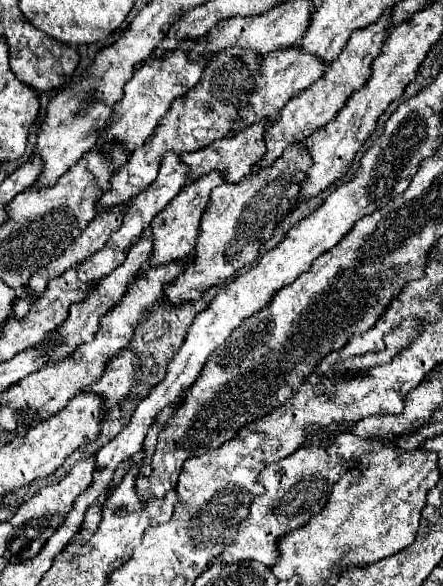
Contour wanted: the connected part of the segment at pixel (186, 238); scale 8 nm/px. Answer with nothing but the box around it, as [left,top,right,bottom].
[138,171,222,275]

